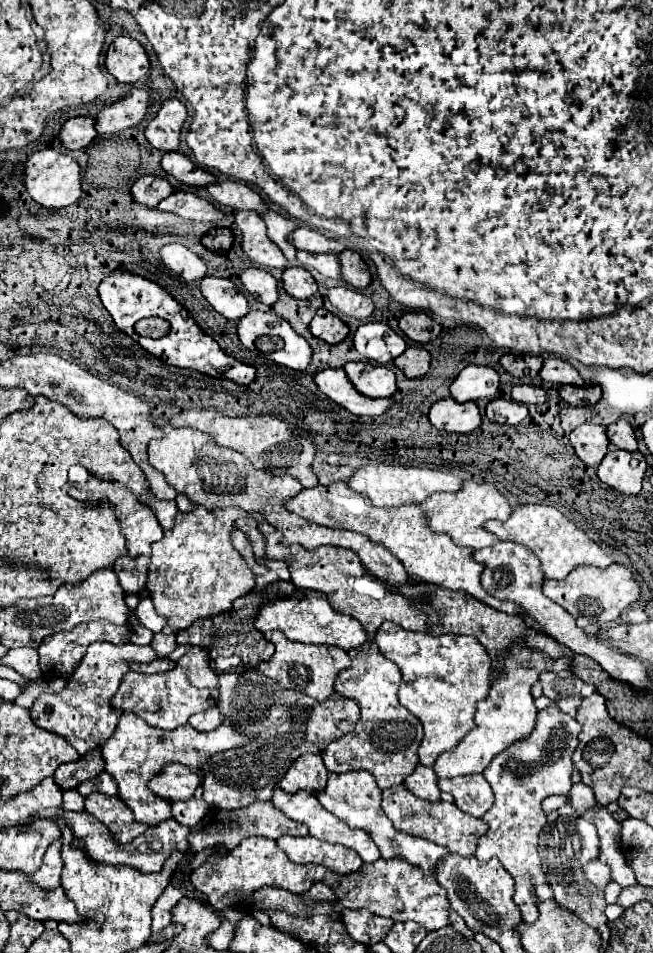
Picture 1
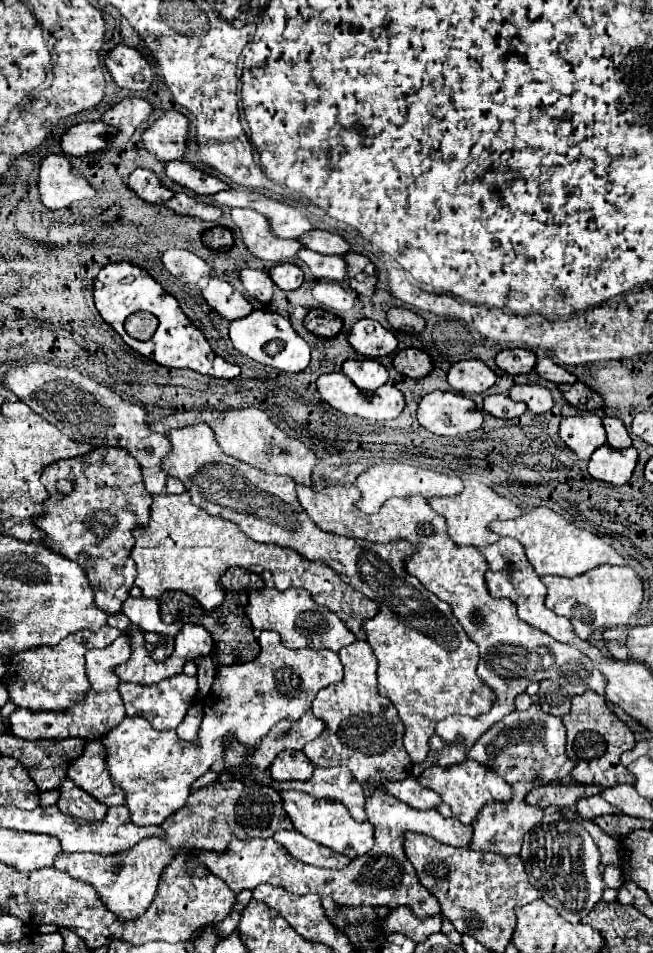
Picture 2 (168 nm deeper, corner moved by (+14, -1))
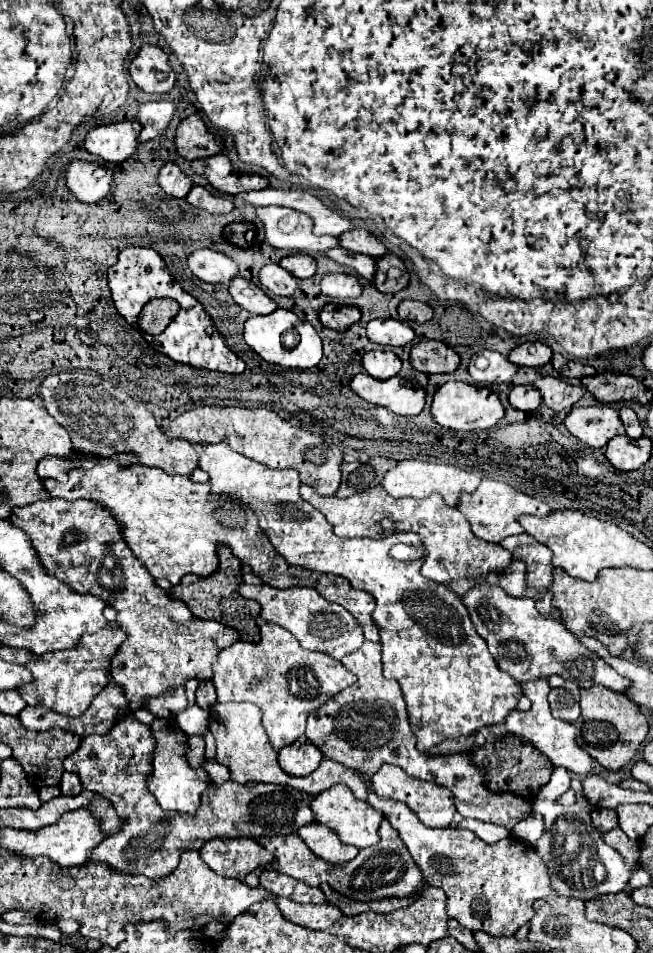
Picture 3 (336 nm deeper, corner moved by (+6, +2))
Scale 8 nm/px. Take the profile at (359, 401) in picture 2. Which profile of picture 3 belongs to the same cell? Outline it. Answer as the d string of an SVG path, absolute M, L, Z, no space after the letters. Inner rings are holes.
M360 373L352 379L350 387L368 403L382 405L396 415L418 415L426 405L426 391L400 375L388 381L376 381L368 373Z

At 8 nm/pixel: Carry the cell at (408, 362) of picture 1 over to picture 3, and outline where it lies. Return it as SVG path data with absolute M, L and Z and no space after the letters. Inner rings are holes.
M420 341L410 351L410 363L422 373L454 373L460 365L460 357L454 349L442 341Z

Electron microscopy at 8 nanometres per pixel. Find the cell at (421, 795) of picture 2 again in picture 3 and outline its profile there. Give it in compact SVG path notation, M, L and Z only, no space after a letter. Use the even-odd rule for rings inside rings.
M382 765L374 775L372 775L372 785L374 785L374 791L380 795L380 797L390 797L390 799L396 799L396 801L402 801L406 803L418 817L420 821L426 825L426 827L448 827L452 823L452 817L456 813L456 807L454 807L454 797L452 793L442 787L442 785L436 785L436 783L428 783L428 781L422 781L422 779L414 779L410 775L406 775L400 767L396 765Z

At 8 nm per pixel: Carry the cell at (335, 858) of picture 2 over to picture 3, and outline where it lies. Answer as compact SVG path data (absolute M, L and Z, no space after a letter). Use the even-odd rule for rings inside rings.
M306 825L298 829L298 835L312 849L312 853L324 861L346 863L358 855L356 847L344 845L340 837L336 837L336 833L332 833L330 829L324 829L324 825Z

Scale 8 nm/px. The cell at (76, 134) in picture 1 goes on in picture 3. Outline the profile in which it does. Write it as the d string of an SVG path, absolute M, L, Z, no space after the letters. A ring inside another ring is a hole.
M138 121L102 125L88 133L84 147L108 163L122 163L136 151L140 131L142 125Z

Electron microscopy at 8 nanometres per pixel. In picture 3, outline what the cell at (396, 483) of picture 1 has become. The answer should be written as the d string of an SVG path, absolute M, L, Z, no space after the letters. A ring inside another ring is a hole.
M406 459L400 461L394 469L390 469L382 481L382 487L392 493L392 497L414 497L414 499L424 499L430 497L432 493L440 493L444 497L444 501L450 507L458 507L458 499L460 493L472 493L476 487L480 485L480 477L472 471L464 471L458 469L454 465L438 465L438 463L428 463L428 461L414 461L414 459Z

